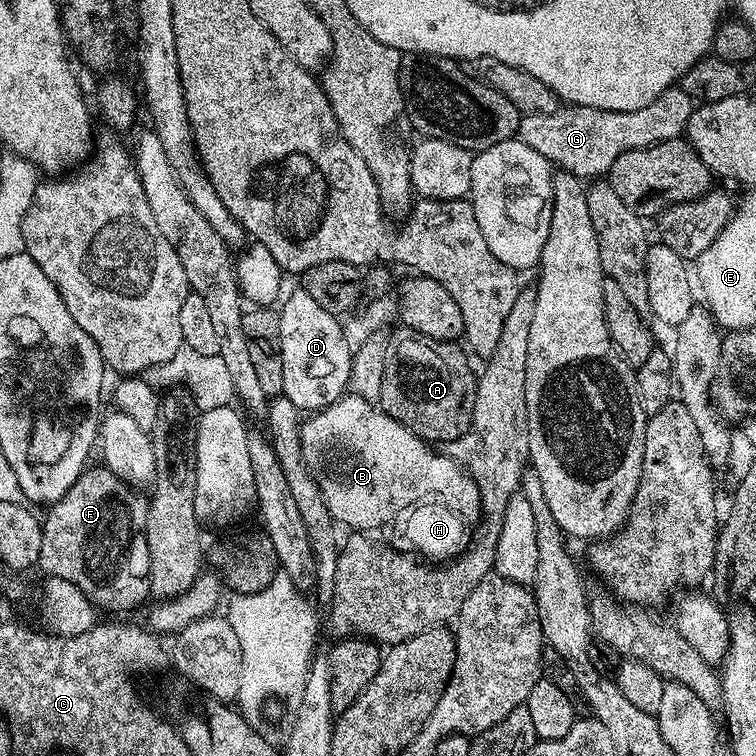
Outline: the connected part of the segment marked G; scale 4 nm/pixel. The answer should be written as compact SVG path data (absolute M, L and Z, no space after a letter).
M673 86L654 98L650 106L642 106L633 112L563 105L552 114L525 114L520 119L516 136L561 171L590 180L603 177L610 166L614 166L614 158L618 158L618 154L626 154L626 150L677 139L685 131L693 109L692 97L685 94L683 88Z

